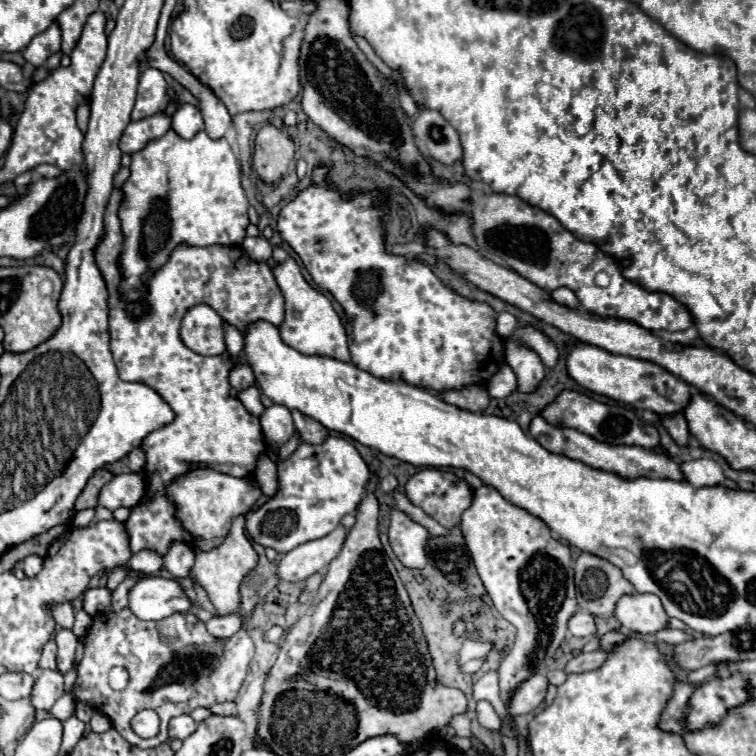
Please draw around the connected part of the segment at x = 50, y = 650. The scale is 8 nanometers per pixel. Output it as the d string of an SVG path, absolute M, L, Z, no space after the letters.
M50 639L44 649L42 649L42 657L40 657L40 667L42 669L56 669L56 641Z

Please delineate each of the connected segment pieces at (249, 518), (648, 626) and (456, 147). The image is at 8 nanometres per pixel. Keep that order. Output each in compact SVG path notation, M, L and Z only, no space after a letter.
M328 435L320 445L300 443L298 449L278 465L276 495L246 513L246 531L254 543L272 547L278 555L284 555L306 541L328 535L340 525L344 515L354 513L362 501L368 479L368 465L348 439Z
M624 595L616 603L616 619L626 631L642 635L668 627L668 615L656 595Z
M422 109L412 123L412 131L420 147L432 159L444 165L454 165L462 159L462 145L456 135L456 129L438 111Z

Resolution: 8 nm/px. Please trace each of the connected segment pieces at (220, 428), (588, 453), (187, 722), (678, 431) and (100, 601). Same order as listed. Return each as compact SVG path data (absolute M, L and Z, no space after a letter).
M118 187L112 191L108 211L104 215L106 235L96 249L96 265L100 267L110 293L110 351L122 381L144 383L152 387L174 411L174 421L162 429L152 431L140 445L146 455L144 471L148 483L148 501L132 509L130 519L126 521L126 529L130 533L130 547L134 553L152 549L164 555L172 539L192 543L192 537L182 529L174 515L174 505L164 497L166 485L174 477L184 475L188 467L198 465L212 467L214 471L234 477L248 477L254 473L256 459L264 451L258 417L250 415L238 399L230 399L228 395L228 375L234 367L232 357L228 353L214 357L194 353L180 339L180 323L190 307L206 303L240 333L246 333L248 325L256 321L268 321L280 327L284 321L284 299L270 267L250 259L240 245L178 245L170 253L170 259L152 275L152 279L146 281L146 313L142 317L130 315L120 293L122 275L118 267L118 257L124 245L118 217L122 201L124 193Z
M536 415L530 423L530 435L548 451L552 453L560 453L566 455L570 459L582 461L584 465L592 467L592 469L600 469L600 471L608 471L608 473L616 473L624 479L638 479L638 477L648 477L648 479L672 479L672 481L684 481L684 475L680 471L680 465L674 463L674 459L670 459L668 455L660 455L642 447L628 447L628 445L608 445L608 443L600 443L576 429L560 429L560 427L552 427L550 423L546 423L546 419L542 415Z
M178 715L170 721L168 725L168 735L170 739L186 739L196 731L196 723L192 721L190 715Z
M672 415L672 417L662 417L664 427L668 429L668 433L672 435L672 439L678 445L688 445L690 439L690 431L688 431L688 421L684 419L684 415Z
M94 587L84 593L84 611L88 615L100 615L104 611L110 611L110 591L106 587Z

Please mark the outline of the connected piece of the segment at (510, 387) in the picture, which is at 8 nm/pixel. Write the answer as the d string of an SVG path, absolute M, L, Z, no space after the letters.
M504 365L504 367L490 379L490 383L486 385L486 389L488 389L490 397L496 397L496 399L508 397L508 395L516 389L516 375L514 375L514 371L512 371L508 365Z

